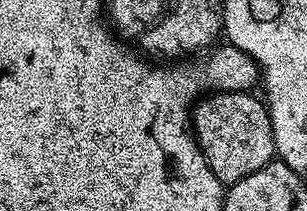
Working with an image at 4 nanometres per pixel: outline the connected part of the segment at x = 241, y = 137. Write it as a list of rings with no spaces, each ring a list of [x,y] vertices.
[[[225,90],[223,92],[212,92],[207,96],[201,97],[200,101],[196,103],[192,111],[192,128],[196,136],[196,142],[200,146],[200,150],[204,153],[204,159],[208,161],[208,167],[214,172],[214,176],[218,176],[218,180],[225,184],[231,184],[242,180],[247,174],[253,174],[268,165],[269,162],[276,158],[276,145],[274,144],[274,132],[272,131],[272,121],[268,115],[268,107],[259,97],[255,98],[255,93],[245,92],[242,90]]]

